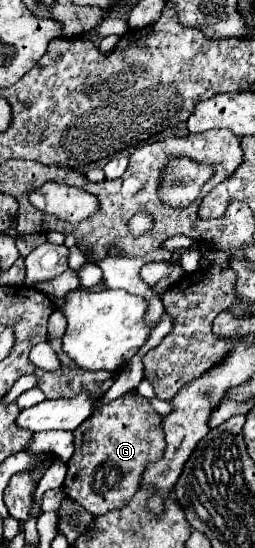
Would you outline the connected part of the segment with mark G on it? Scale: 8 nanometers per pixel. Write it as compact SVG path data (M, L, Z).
M136 390L102 406L90 420L74 430L74 456L68 462L66 496L94 516L124 508L138 490L138 480L150 460L162 456L162 416Z

